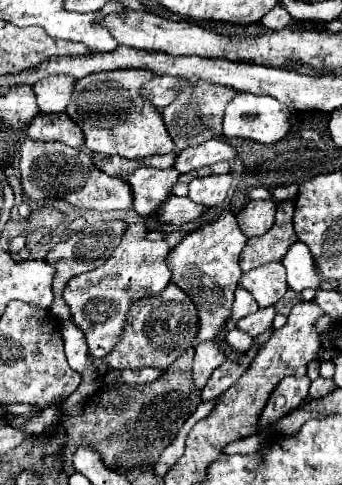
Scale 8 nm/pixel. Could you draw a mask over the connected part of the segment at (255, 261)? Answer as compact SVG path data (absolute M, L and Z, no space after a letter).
M295 199L279 201L275 225L265 235L247 239L247 245L243 247L239 261L243 273L259 265L283 261L289 245L297 241L297 235L293 231L293 211L295 211Z

